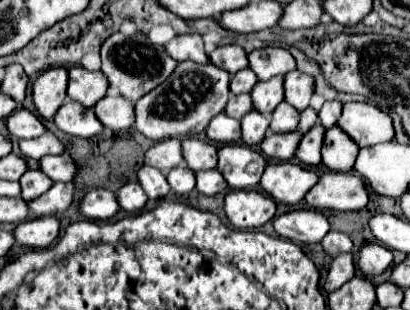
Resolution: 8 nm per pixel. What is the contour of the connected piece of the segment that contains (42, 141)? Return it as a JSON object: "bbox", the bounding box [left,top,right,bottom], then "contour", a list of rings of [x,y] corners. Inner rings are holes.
{"bbox":[20,132,66,160],"contour":[[[46,132],[44,136],[38,136],[38,138],[32,138],[32,140],[20,140],[20,150],[26,158],[40,160],[40,156],[56,154],[54,150],[60,150],[60,154],[62,154],[66,150],[66,146],[52,132]]]}

